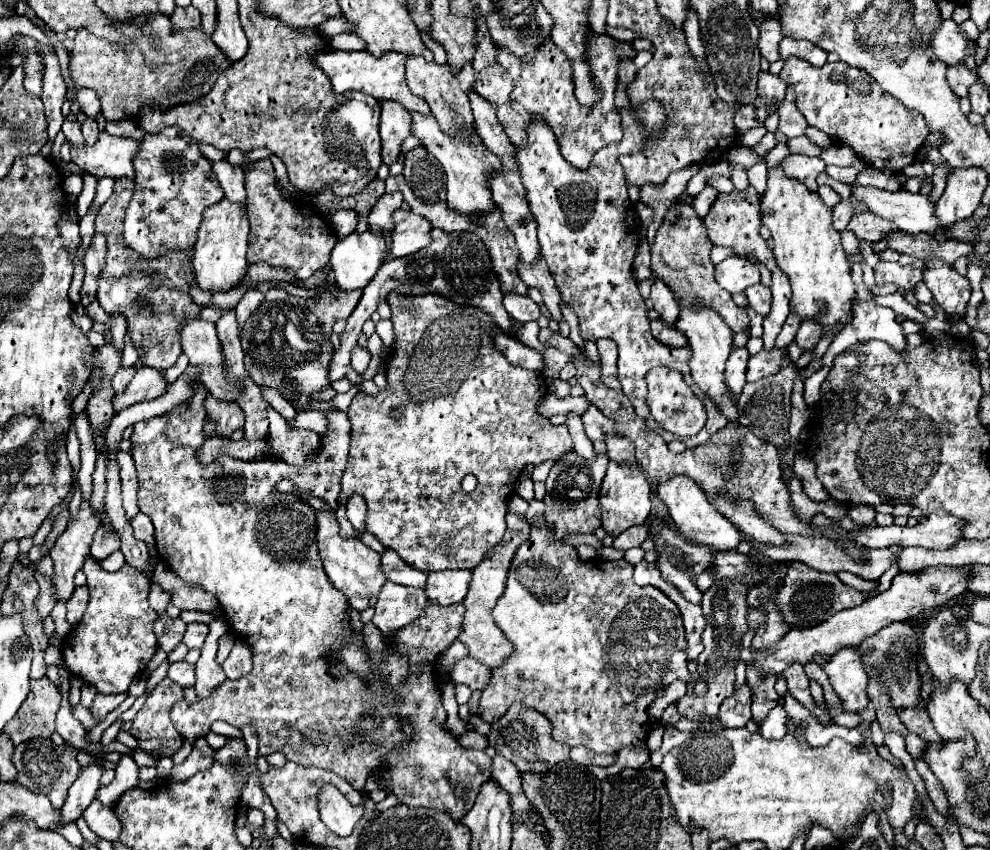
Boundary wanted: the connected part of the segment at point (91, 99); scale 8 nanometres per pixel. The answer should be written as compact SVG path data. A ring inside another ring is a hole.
M80 89L78 93L68 91L66 99L72 99L72 97L80 103L82 113L86 113L90 119L96 119L100 115L100 101L98 101L98 95L92 89Z

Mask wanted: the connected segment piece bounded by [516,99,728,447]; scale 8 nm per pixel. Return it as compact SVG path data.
M648 99L644 103L632 103L628 101L628 107L620 109L620 117L622 117L622 129L624 129L624 137L622 141L618 141L616 145L608 145L604 149L600 149L590 167L588 169L576 169L572 165L568 165L568 161L560 155L560 147L556 143L556 137L552 135L552 129L544 123L544 119L536 119L532 117L528 133L524 143L518 147L516 145L516 163L518 163L518 171L520 171L520 179L526 187L526 195L528 195L528 205L530 211L534 213L534 219L538 223L538 241L540 241L540 249L542 249L542 257L548 263L550 273L554 275L554 281L562 293L562 299L570 305L570 309L578 315L580 319L580 331L582 337L586 340L596 341L599 338L614 339L618 346L618 381L622 385L624 395L632 401L634 411L638 417L642 417L646 421L646 427L666 435L666 443L674 441L676 435L664 433L660 431L660 427L654 425L654 419L650 417L648 405L646 405L646 381L644 375L646 371L650 371L650 367L670 367L676 369L684 375L684 381L690 383L692 391L696 393L696 397L700 397L706 405L706 425L704 429L694 435L694 437L682 437L680 441L684 441L686 447L696 447L700 443L706 443L710 439L712 433L716 433L718 429L722 429L728 419L724 417L724 413L720 411L720 407L716 407L716 403L712 403L692 381L690 375L690 367L688 367L688 347L664 347L662 343L656 343L656 339L652 339L650 331L648 331L648 323L650 319L646 317L646 305L644 299L638 291L638 283L634 281L634 273L632 273L632 263L634 263L634 255L638 249L638 235L634 235L636 231L636 219L630 219L632 215L632 203L628 199L628 189L626 189L626 179L624 179L624 171L618 163L618 157L625 154L634 154L638 151L644 151L644 147L650 141L658 141L664 137L666 133L666 125L668 125L668 115L664 105L658 99Z

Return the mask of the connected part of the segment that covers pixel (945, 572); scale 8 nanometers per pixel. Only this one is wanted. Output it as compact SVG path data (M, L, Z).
M942 565L928 567L928 571L920 571L916 575L900 573L892 579L890 589L882 591L880 595L876 595L872 599L866 599L862 605L838 611L830 619L826 619L824 623L820 623L816 627L810 627L804 631L788 631L788 635L784 635L782 641L776 643L772 649L762 649L762 651L742 649L740 661L744 661L744 663L754 661L760 671L772 671L772 673L780 675L792 663L800 663L800 665L812 663L816 653L822 657L830 657L844 647L858 647L864 639L872 637L882 627L896 623L896 621L914 619L920 613L942 607L942 605L946 605L946 601L962 595L968 589L972 573L974 571L970 565L968 567L942 567Z

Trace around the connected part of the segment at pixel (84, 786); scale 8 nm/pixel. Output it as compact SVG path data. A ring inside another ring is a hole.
M88 763L80 769L76 781L68 791L68 799L60 809L64 819L68 819L68 823L76 821L84 813L84 809L92 803L100 787L100 777L102 777L102 765L98 763Z

